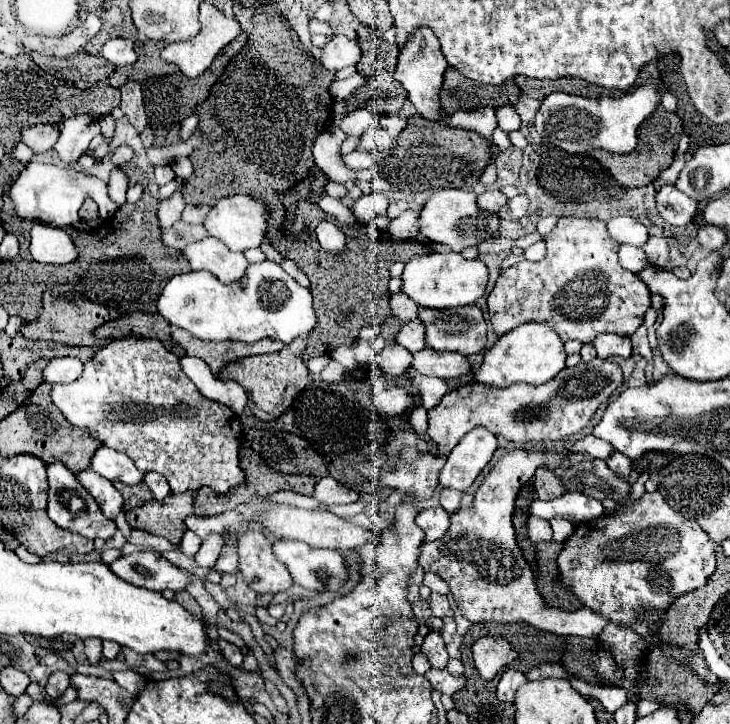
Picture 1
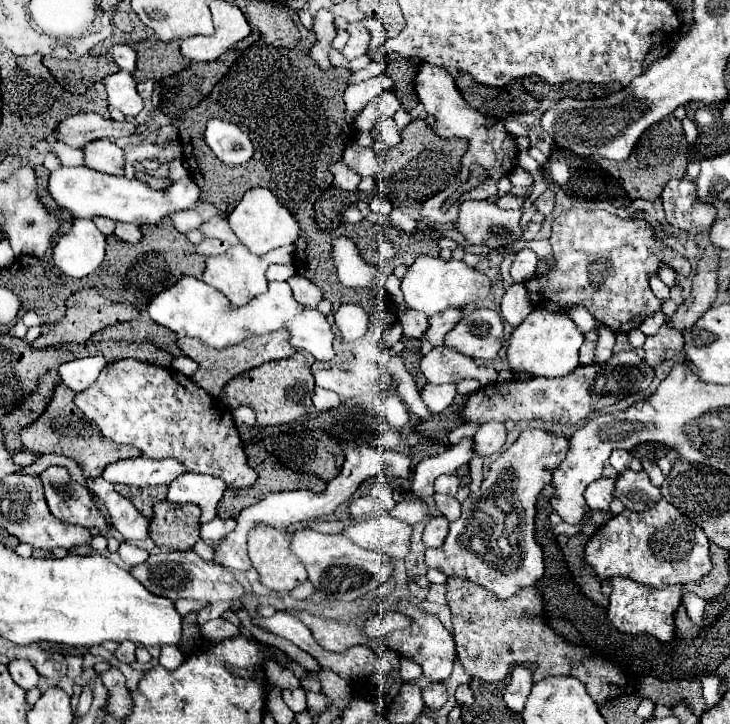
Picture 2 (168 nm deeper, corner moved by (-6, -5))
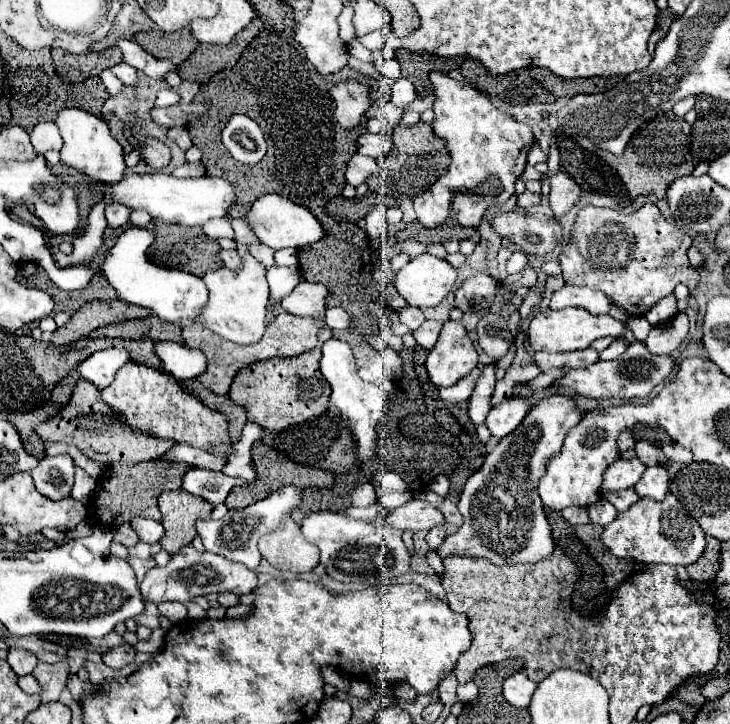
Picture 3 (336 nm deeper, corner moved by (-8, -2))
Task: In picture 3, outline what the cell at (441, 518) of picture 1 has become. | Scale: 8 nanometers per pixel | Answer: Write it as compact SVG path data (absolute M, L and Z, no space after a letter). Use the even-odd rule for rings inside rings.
M436 525L434 529L430 529L430 531L428 531L426 541L428 541L428 545L436 551L436 549L442 545L444 537L446 537L446 529L444 529L444 525Z

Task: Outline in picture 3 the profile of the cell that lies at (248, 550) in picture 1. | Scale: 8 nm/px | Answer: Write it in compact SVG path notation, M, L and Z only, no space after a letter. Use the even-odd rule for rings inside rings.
M284 519L276 531L262 535L258 547L262 557L280 571L308 573L318 565L316 545L300 535L300 527L292 519Z

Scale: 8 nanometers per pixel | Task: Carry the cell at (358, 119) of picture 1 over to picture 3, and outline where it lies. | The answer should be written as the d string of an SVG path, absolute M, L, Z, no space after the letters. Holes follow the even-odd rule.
M398 79L392 85L392 103L398 107L408 107L416 99L414 85L408 79Z

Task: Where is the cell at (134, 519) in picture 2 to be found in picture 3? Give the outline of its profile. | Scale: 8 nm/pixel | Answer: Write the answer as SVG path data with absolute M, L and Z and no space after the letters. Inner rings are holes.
M134 517L130 521L132 529L138 533L138 537L146 543L156 543L160 541L160 537L164 535L164 527L162 523L154 521L154 519L144 519L144 517Z

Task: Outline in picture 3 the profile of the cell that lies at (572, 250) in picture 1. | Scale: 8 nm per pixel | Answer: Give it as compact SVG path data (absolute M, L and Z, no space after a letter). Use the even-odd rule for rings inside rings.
M652 203L630 215L586 205L578 209L570 241L562 247L560 267L568 285L598 289L630 317L642 317L678 283L696 287L698 273L686 257L690 245L692 239L668 223Z

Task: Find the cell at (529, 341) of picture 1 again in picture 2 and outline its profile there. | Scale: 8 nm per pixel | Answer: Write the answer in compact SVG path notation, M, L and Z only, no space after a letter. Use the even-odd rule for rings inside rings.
M536 308L528 314L528 318L514 330L508 346L508 362L510 370L530 372L532 376L564 376L570 374L578 366L578 350L584 342L584 332L570 320L566 312L552 312Z

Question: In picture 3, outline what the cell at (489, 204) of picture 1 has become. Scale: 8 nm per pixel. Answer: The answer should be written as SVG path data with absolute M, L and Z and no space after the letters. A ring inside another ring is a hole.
M524 191L524 193L520 193L518 195L518 201L516 201L516 205L520 207L520 209L532 209L532 207L536 207L536 205L540 205L540 197L538 195L534 195L534 193L530 193L530 191Z

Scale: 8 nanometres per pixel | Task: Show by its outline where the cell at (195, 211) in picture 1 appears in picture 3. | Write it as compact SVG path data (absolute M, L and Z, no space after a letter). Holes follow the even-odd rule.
M248 245L248 251L250 251L254 257L262 259L262 263L264 263L268 269L274 265L274 249L270 249L270 247L266 247L266 245Z

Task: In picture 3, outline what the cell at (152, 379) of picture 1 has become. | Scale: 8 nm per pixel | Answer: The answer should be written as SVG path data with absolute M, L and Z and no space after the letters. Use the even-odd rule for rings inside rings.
M130 361L116 373L114 381L108 387L100 389L100 399L110 405L124 419L126 427L136 433L156 439L170 439L174 443L186 443L226 461L232 455L226 415L206 407L198 397L184 391L182 383L166 371L150 369L146 365Z

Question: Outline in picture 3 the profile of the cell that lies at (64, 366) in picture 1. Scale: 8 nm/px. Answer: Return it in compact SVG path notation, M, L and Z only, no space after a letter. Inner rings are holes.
M112 347L112 349L104 349L104 351L96 351L92 353L88 359L84 359L76 371L82 379L94 383L98 389L108 387L108 383L112 383L116 371L130 361L128 351Z

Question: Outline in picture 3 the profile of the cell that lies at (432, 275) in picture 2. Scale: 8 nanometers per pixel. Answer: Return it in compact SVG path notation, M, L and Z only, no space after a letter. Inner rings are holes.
M430 253L410 259L396 273L396 289L414 307L436 307L456 287L458 271L446 261Z

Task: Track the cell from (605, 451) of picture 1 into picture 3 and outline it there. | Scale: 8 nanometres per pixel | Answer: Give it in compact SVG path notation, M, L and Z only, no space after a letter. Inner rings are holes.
M552 395L540 401L516 427L516 431L494 447L482 469L466 481L458 501L464 525L444 539L438 555L442 559L450 555L486 559L496 567L538 563L550 557L554 541L538 495L538 481L546 473L548 459L560 453L566 433L576 427L580 419L582 415L576 409L576 403L564 395ZM516 495L524 495L524 503L518 503Z

